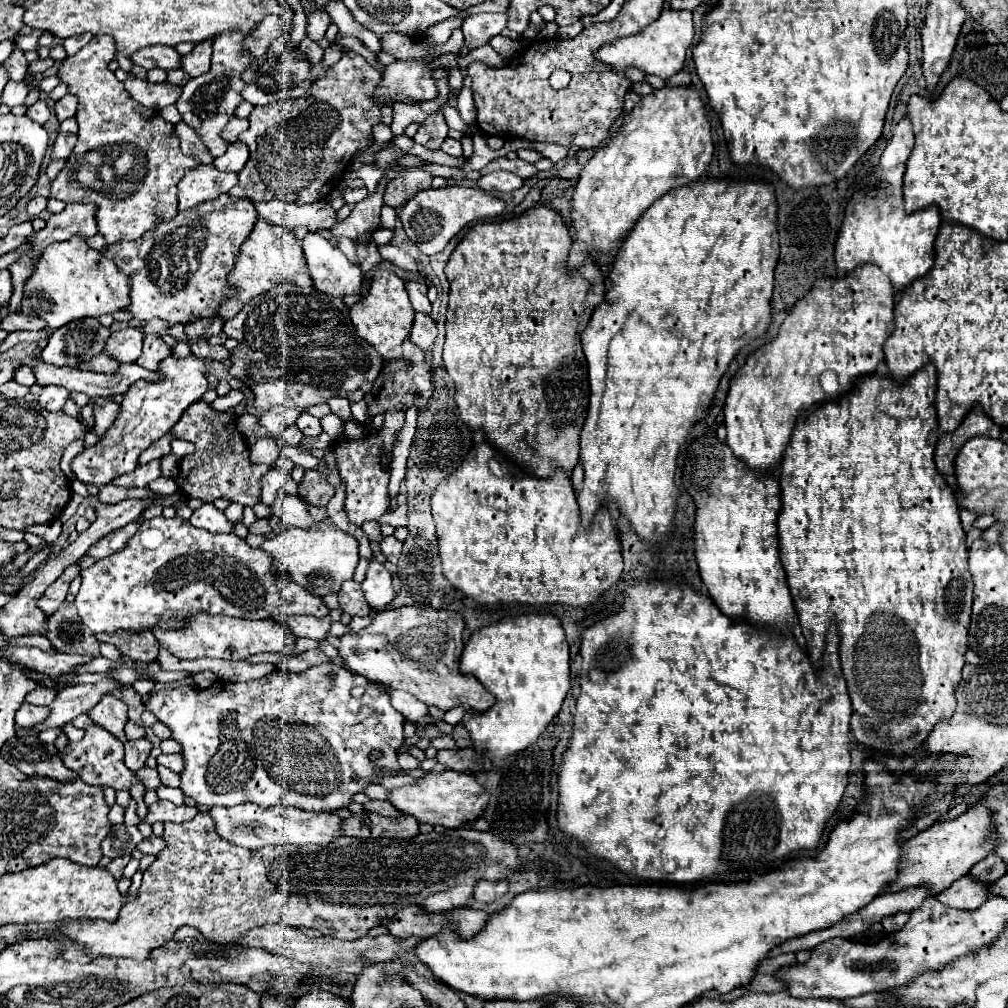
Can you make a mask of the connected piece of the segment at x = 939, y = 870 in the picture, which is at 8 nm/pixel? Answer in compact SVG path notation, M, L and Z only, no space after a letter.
M979 804L955 820L937 822L931 830L923 830L905 844L905 862L901 862L901 874L889 890L903 890L905 886L933 886L933 890L947 890L955 880L969 874L969 870L993 850L997 850L999 836L991 822L993 812Z

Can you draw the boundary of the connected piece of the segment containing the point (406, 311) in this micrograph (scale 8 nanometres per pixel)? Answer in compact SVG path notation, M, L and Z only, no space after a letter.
M375 270L371 276L369 294L351 306L349 316L351 316L351 322L357 330L357 334L365 342L373 344L385 362L401 358L401 354L403 354L401 344L405 338L409 338L409 330L413 326L413 308L411 308L405 284L395 272Z

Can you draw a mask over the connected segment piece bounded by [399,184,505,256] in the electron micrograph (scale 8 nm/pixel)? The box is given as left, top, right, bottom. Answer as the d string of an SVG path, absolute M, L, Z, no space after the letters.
M449 184L445 188L429 188L421 190L417 196L413 196L403 208L401 208L401 224L405 228L405 234L419 246L419 250L427 256L441 252L449 240L459 234L469 222L481 220L481 218L493 218L499 216L505 210L505 202L497 196L491 196L479 188L469 186L457 186Z

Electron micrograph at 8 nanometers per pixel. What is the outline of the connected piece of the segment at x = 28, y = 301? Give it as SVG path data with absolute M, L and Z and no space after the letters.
M81 236L47 246L37 258L35 270L25 282L25 290L21 312L43 318L51 330L57 330L75 318L99 318L101 314L113 314L115 310L129 306L129 278L121 274L109 258L89 248Z

